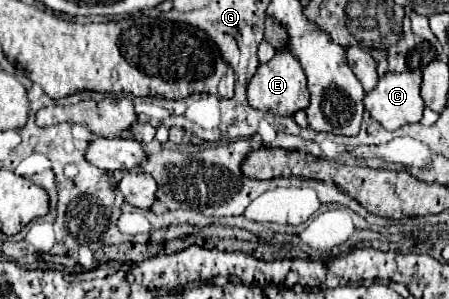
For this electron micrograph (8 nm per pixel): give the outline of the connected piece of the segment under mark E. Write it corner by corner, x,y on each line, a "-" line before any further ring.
277,51
271,61
261,63
257,67
257,73
251,77
251,83
247,85
247,101
251,107
275,115
293,115
299,109
305,109
309,105
309,91
299,61
287,51

